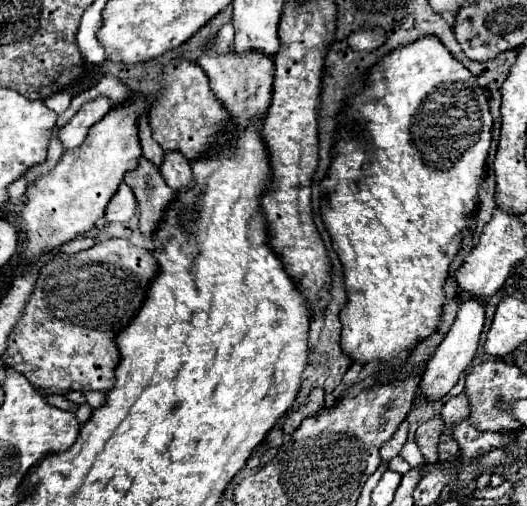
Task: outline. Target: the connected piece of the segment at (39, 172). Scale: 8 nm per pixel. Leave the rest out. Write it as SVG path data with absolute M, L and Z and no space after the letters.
M54 136L50 138L49 146L47 149L47 159L44 164L42 164L40 167L35 168L31 170L27 177L28 177L28 183L34 182L39 178L39 176L43 176L43 174L46 174L49 172L49 170L52 170L57 162L59 161L59 158L62 156L64 152L63 146L59 141L58 136Z

